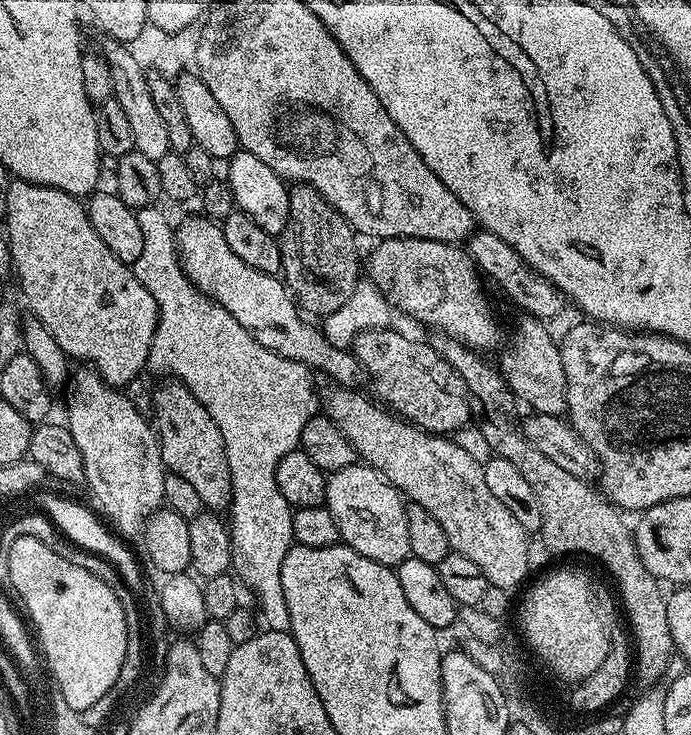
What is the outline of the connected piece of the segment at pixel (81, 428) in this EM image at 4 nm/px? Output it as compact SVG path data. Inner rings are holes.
M81 367L81 372L73 371L70 376L72 393L68 396L68 420L66 426L74 438L74 446L78 446L78 454L82 454L84 467L83 483L88 484L92 496L96 499L95 507L102 513L103 519L121 537L139 537L144 531L145 519L164 504L164 478L166 469L160 457L160 445L153 425L148 424L143 413L133 406L132 401L121 389L112 387L91 368Z

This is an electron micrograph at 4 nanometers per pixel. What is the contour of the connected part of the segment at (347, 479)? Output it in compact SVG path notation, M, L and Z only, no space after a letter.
M363 462L346 466L326 479L324 504L334 514L334 522L338 522L341 541L379 564L395 566L412 555L405 503L394 485Z

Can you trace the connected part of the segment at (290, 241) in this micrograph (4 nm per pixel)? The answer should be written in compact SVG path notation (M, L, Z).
M292 184L288 189L288 201L290 214L278 237L282 250L282 279L305 313L313 312L320 318L327 318L354 294L354 286L362 279L362 252L360 256L356 249L358 233L314 186Z

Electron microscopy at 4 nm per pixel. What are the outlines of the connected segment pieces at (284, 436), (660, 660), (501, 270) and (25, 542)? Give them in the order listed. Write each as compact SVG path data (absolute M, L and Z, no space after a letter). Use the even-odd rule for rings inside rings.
M156 206L139 209L136 213L138 218L138 226L142 226L142 254L138 257L138 262L130 265L132 272L138 278L138 282L142 282L142 286L146 286L146 290L150 290L150 294L154 294L154 302L158 306L158 322L156 323L156 333L152 339L152 349L148 355L148 368L156 372L173 372L175 379L179 383L185 384L190 390L190 394L194 394L194 398L198 398L198 402L202 402L202 406L210 414L210 418L214 418L214 422L218 422L218 430L222 430L222 442L226 450L226 462L230 466L230 482L232 483L232 503L230 505L230 513L232 512L232 520L230 519L230 531L232 534L232 546L235 555L238 557L238 568L244 571L244 576L248 579L248 584L252 587L252 592L256 595L257 600L261 603L258 607L258 620L267 631L270 632L286 632L290 626L290 610L286 610L286 602L282 594L282 558L286 558L286 554L292 549L292 514L294 509L286 502L286 498L282 498L282 490L278 490L278 482L276 481L276 470L278 462L282 462L282 458L286 458L286 454L297 451L300 447L300 439L302 438L302 426L306 426L306 422L310 417L317 415L318 412L318 388L317 385L312 385L314 379L313 373L304 364L294 362L290 358L282 358L275 356L270 350L266 350L266 346L262 346L253 337L252 333L245 330L235 318L230 315L217 300L210 299L206 294L202 294L190 282L190 278L184 273L180 267L180 258L176 254L176 237L174 235L173 225L168 225L168 220L162 213L156 209Z
M440 334L435 338L436 353L459 374L468 387L469 397L477 405L480 403L486 411L492 412L478 424L482 437L489 442L490 450L493 454L514 462L514 466L518 466L522 473L522 478L526 478L530 490L534 490L534 498L538 498L540 507L539 539L544 539L545 546L560 556L589 556L612 575L612 580L616 583L619 607L634 649L635 679L640 679L644 686L655 685L659 681L656 679L667 670L668 662L674 656L670 626L666 619L666 592L661 581L650 574L646 566L642 566L633 533L620 517L623 515L595 487L592 489L587 479L570 474L570 470L562 470L558 462L550 462L546 454L540 453L524 437L521 425L517 421L515 424L506 413L500 412L514 404L514 397L508 391L503 376L493 365L491 368L479 357L481 355L477 351L458 343L450 336Z
M483 230L473 231L466 241L466 252L487 279L489 276L506 295L513 296L525 308L525 313L535 316L537 320L551 322L563 310L564 304L566 305L563 294L549 280L533 272L510 246L510 242L502 242L498 234Z
M36 538L15 539L10 546L9 564L11 591L16 591L24 603L23 611L34 629L43 659L48 659L48 668L56 679L55 687L62 692L70 710L76 713L86 711L98 702L98 698L102 698L102 694L114 687L124 665L127 626L126 614L122 614L122 602L118 602L114 590L106 586L102 578L90 574L90 570L84 570L82 566L74 566L74 562L66 562L66 558L57 556L50 546L44 546Z

